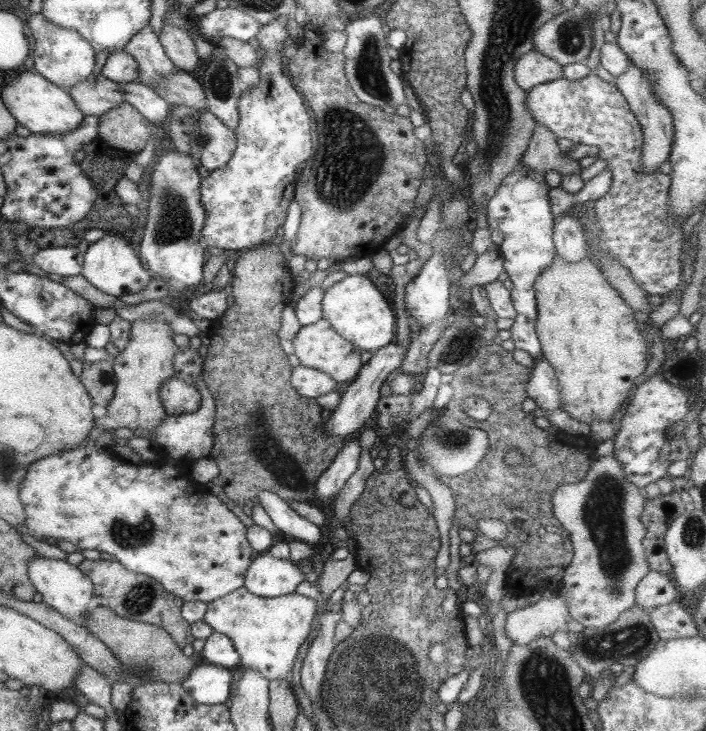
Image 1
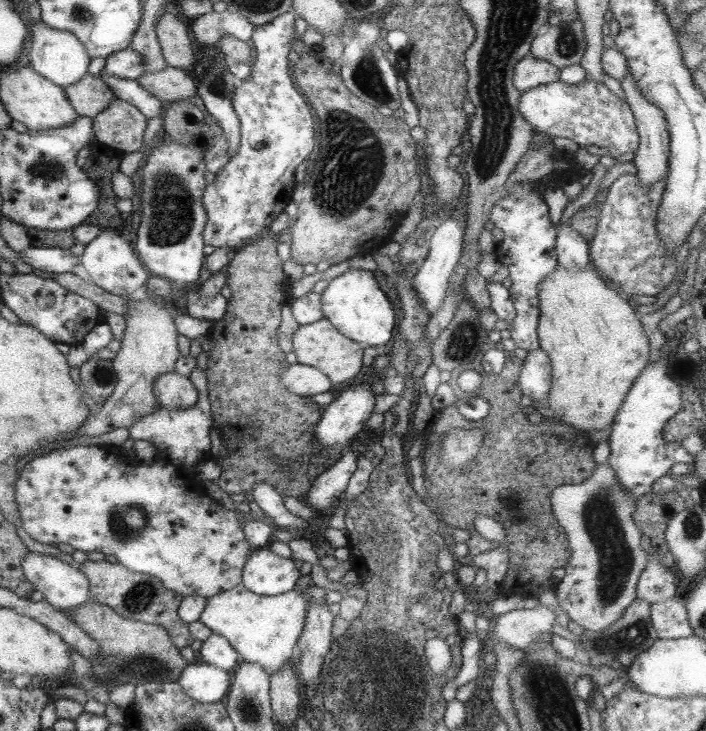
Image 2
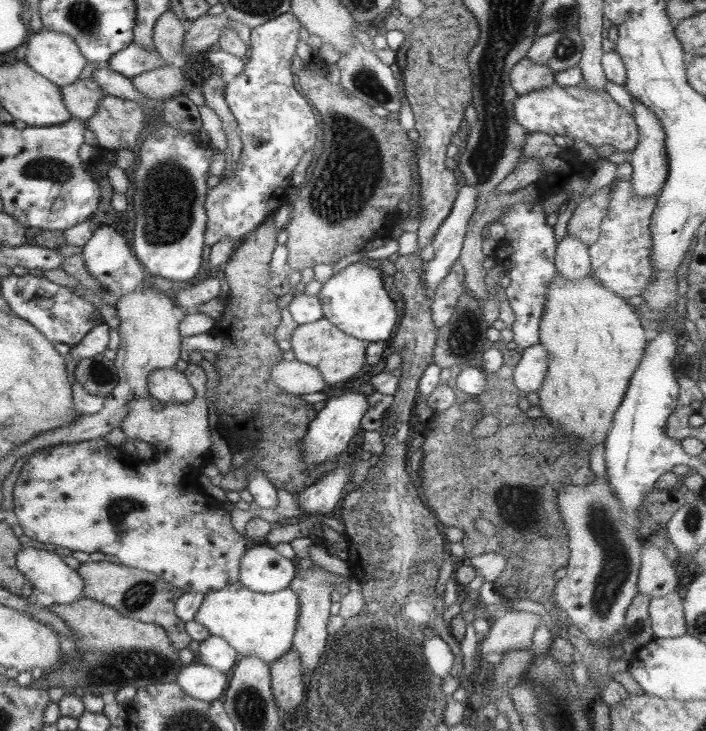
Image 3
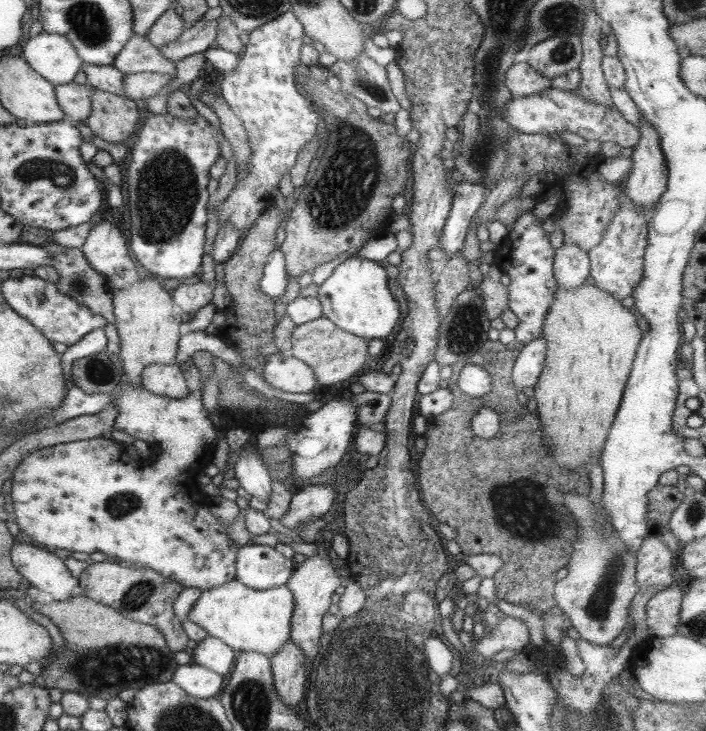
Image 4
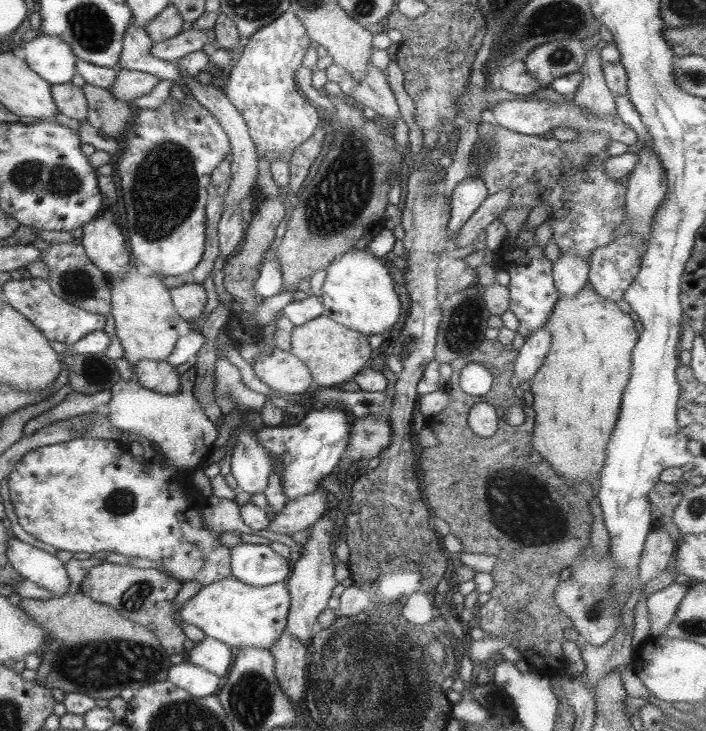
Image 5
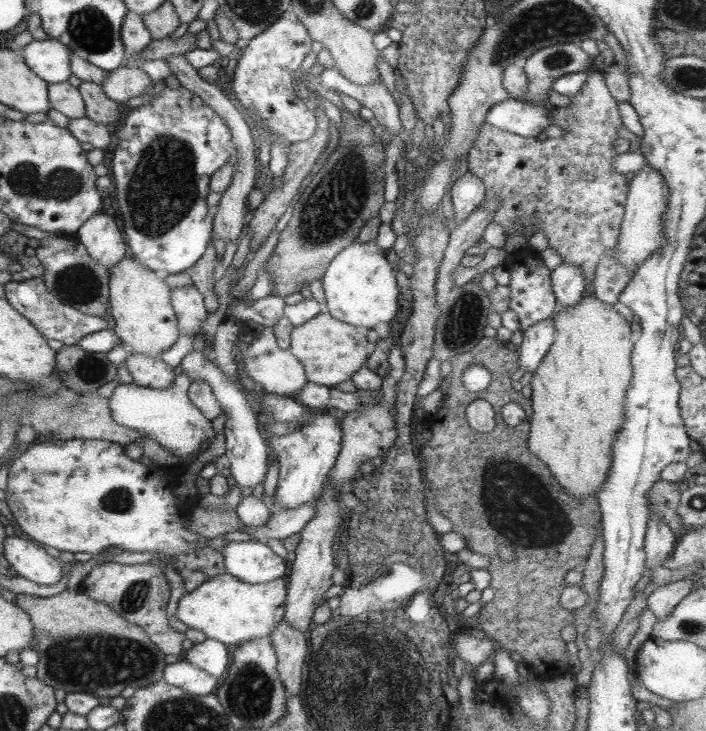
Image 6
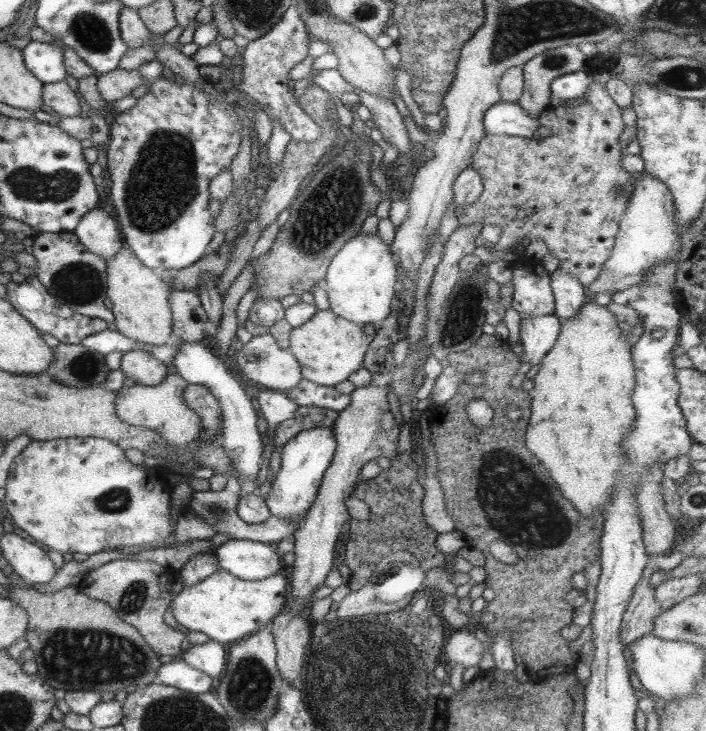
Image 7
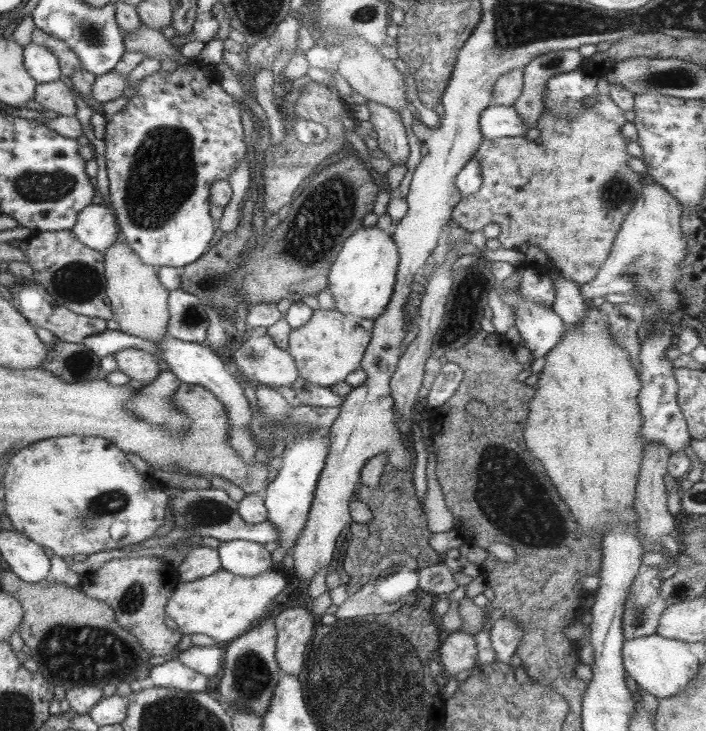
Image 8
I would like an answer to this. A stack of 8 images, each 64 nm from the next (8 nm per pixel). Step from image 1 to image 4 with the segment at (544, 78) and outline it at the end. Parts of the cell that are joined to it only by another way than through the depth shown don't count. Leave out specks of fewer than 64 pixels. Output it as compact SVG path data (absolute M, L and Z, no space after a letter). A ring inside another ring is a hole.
M526 62L513 63L505 72L504 84L513 98L538 94L550 88L550 81L543 79L536 68L531 69Z

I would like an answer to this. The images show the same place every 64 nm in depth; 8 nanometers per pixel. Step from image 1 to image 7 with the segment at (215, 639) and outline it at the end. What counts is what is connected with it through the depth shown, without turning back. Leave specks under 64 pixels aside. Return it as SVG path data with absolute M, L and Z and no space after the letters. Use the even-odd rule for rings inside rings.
M208 640L205 644L190 645L182 652L181 660L191 668L215 678L225 666L225 650L220 642Z

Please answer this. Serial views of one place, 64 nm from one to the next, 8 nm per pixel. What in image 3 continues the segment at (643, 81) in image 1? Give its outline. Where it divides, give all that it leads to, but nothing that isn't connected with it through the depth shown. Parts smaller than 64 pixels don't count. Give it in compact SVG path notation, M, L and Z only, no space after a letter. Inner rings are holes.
M631 96L631 98L634 106L632 117L634 118L636 129L638 130L638 141L627 159L631 165L631 175L629 179L632 191L639 198L646 198L660 192L668 173L664 134L655 115L650 110L647 110L647 107L643 106L638 100L635 100L633 96Z

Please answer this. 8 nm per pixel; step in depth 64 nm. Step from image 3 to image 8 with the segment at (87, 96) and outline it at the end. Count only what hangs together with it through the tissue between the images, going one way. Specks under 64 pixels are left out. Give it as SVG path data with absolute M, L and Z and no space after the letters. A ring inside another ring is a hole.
M61 80L37 83L32 100L51 115L74 116L75 94Z

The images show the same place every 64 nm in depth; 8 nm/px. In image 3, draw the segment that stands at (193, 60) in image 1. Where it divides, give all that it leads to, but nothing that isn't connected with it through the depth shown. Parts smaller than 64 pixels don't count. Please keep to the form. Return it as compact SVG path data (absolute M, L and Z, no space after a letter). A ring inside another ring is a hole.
M165 11L152 28L152 45L164 60L164 64L180 65L187 62L188 57L182 52L182 38L186 24L182 24L171 11Z

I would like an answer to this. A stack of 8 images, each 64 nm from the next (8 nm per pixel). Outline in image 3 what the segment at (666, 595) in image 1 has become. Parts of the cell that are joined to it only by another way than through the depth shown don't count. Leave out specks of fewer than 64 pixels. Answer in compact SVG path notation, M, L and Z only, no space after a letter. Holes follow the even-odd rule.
M643 543L641 548L641 558L639 561L638 575L636 587L639 593L648 594L650 598L659 598L664 594L673 592L673 588L677 586L679 577L675 575L675 565L667 560L667 556L656 546L649 543Z

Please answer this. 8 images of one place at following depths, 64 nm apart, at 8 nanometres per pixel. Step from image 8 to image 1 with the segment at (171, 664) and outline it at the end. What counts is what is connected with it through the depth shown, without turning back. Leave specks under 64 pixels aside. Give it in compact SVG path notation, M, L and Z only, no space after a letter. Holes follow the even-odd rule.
M200 661L179 683L199 704L225 704L229 698L231 672L221 666Z

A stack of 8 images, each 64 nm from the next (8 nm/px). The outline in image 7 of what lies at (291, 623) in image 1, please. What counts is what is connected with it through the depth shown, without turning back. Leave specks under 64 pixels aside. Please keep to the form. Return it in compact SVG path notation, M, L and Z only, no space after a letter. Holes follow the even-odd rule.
M223 569L195 583L193 586L182 587L170 600L171 616L177 624L181 624L188 632L200 632L215 642L237 642L251 633L268 627L270 620L282 612L286 595L289 590L288 581L279 573L267 575L261 580L241 580Z

